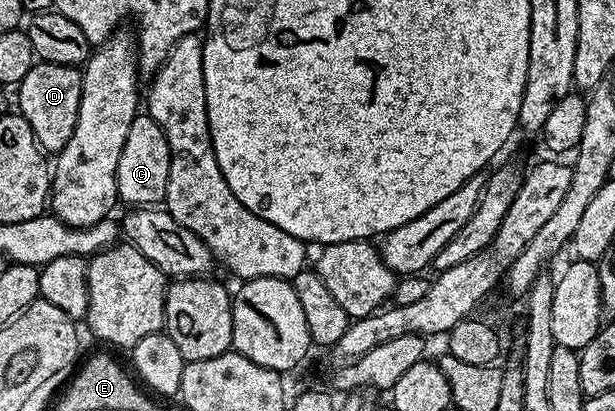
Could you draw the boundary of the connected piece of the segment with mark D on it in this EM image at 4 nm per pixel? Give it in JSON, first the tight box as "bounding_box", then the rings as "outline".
{"bounding_box":[18,61,82,155],"outline":[[[40,61],[26,71],[26,79],[18,86],[20,92],[19,116],[30,123],[32,134],[45,154],[55,155],[70,143],[70,135],[74,135],[74,123],[78,119],[78,107],[82,99],[82,73],[75,65],[59,65],[58,63]]]}

